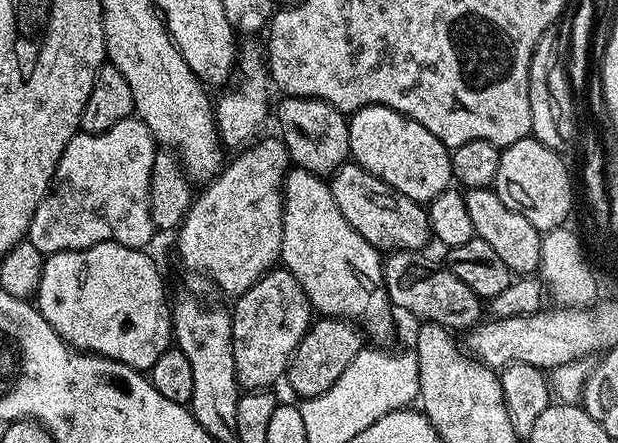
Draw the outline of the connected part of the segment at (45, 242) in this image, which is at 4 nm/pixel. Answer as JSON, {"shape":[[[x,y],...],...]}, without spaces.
{"shape":[[[137,118],[116,122],[116,126],[103,132],[79,131],[75,134],[68,146],[64,146],[50,189],[34,211],[28,233],[32,246],[43,254],[85,250],[104,242],[145,249],[146,243],[156,236],[150,213],[150,179],[155,151],[154,135],[146,123]]]}

